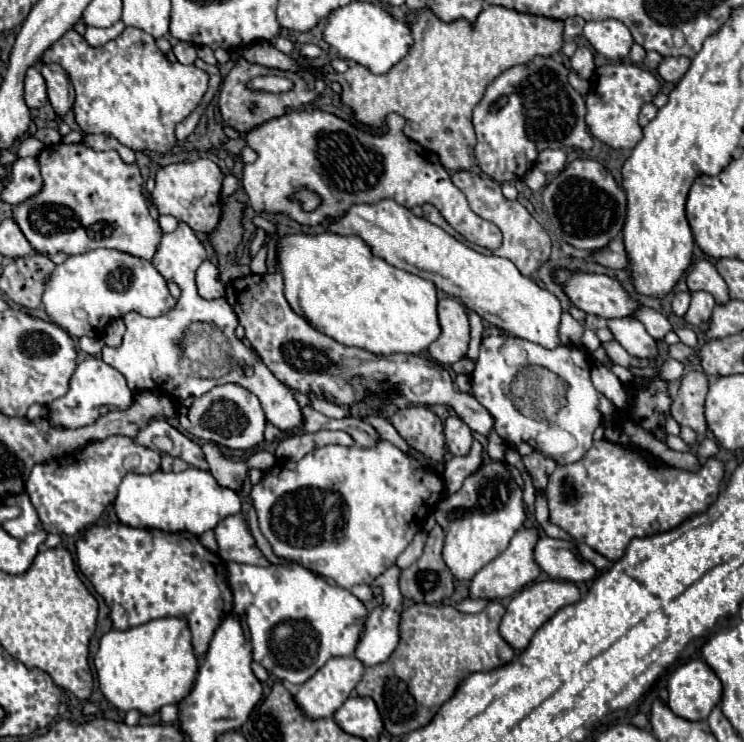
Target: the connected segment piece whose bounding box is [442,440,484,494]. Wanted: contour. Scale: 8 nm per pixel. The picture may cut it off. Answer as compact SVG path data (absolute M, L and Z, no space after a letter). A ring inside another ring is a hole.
M474 440L472 448L470 448L470 454L460 456L460 458L452 458L450 462L446 462L446 468L444 468L444 474L442 474L444 492L446 492L446 494L458 492L458 490L462 488L464 480L466 480L468 476L472 476L482 464L484 464L482 444L480 444L478 440Z

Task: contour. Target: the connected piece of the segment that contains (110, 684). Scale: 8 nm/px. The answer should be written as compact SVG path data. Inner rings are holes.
M158 618L126 632L110 630L100 640L94 666L106 700L124 712L138 710L142 716L154 716L162 706L182 702L198 674L190 630L182 618Z

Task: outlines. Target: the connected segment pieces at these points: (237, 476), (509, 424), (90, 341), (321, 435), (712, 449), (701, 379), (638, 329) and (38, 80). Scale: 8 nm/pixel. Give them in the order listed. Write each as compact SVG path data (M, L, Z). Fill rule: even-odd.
M204 442L202 450L204 450L204 456L206 456L208 464L210 464L210 472L218 480L218 484L220 486L228 486L232 490L240 490L242 482L244 482L244 476L246 476L246 470L248 470L246 464L228 460L222 454L222 450L220 450L218 444Z
M488 336L482 340L480 344L480 358L476 362L476 368L472 372L472 388L474 388L474 398L486 406L490 410L490 414L496 418L494 430L496 434L510 446L510 448L518 448L522 442L534 444L536 448L536 436L538 432L544 428L544 422L536 422L528 416L522 416L510 402L510 398L504 394L504 388L510 388L510 382L518 370L518 366L510 366L506 362L504 356L504 346L508 346L508 338L506 336Z
M84 336L80 340L80 348L86 354L90 354L90 356L100 356L102 354L102 348L104 348L104 340L102 338L88 338L88 336Z
M320 430L312 434L316 448L328 446L328 444L342 444L342 446L354 446L354 440L346 432L330 432L330 430Z
M706 436L702 442L700 442L700 450L698 450L698 456L700 458L712 458L718 454L718 444L712 436Z
M688 370L682 378L678 396L672 404L672 418L680 426L690 426L698 434L706 434L704 398L708 392L708 378L702 370Z
M620 318L620 320L598 320L598 328L608 326L614 332L614 338L628 350L628 354L646 358L652 364L658 362L658 342L646 332L644 324L638 318Z
M36 66L28 68L28 72L26 72L24 98L26 98L28 108L42 108L42 106L48 102L44 78L42 78L42 74L40 74L40 70L38 70Z

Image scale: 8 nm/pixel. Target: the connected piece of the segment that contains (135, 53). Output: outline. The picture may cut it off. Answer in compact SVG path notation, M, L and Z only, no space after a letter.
M126 28L118 38L110 40L100 48L88 46L80 34L68 30L66 36L62 36L44 52L42 62L56 62L70 74L70 80L76 90L74 116L78 126L86 134L102 132L118 138L124 146L142 152L144 150L168 152L176 144L174 136L176 124L194 112L194 108L202 102L202 96L208 90L208 74L204 70L196 66L182 66L180 62L170 62L160 52L154 38L138 28Z

